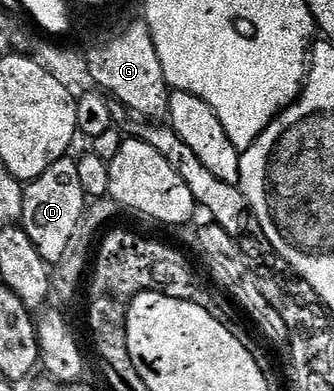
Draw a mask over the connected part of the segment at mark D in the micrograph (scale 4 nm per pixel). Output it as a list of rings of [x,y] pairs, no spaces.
[[[70,155],[61,157],[52,163],[52,167],[48,167],[48,171],[25,186],[20,227],[28,239],[32,239],[36,251],[40,251],[45,261],[57,263],[64,259],[64,251],[68,251],[68,243],[72,243],[72,235],[76,235],[76,227],[86,213],[87,204],[77,160]]]

